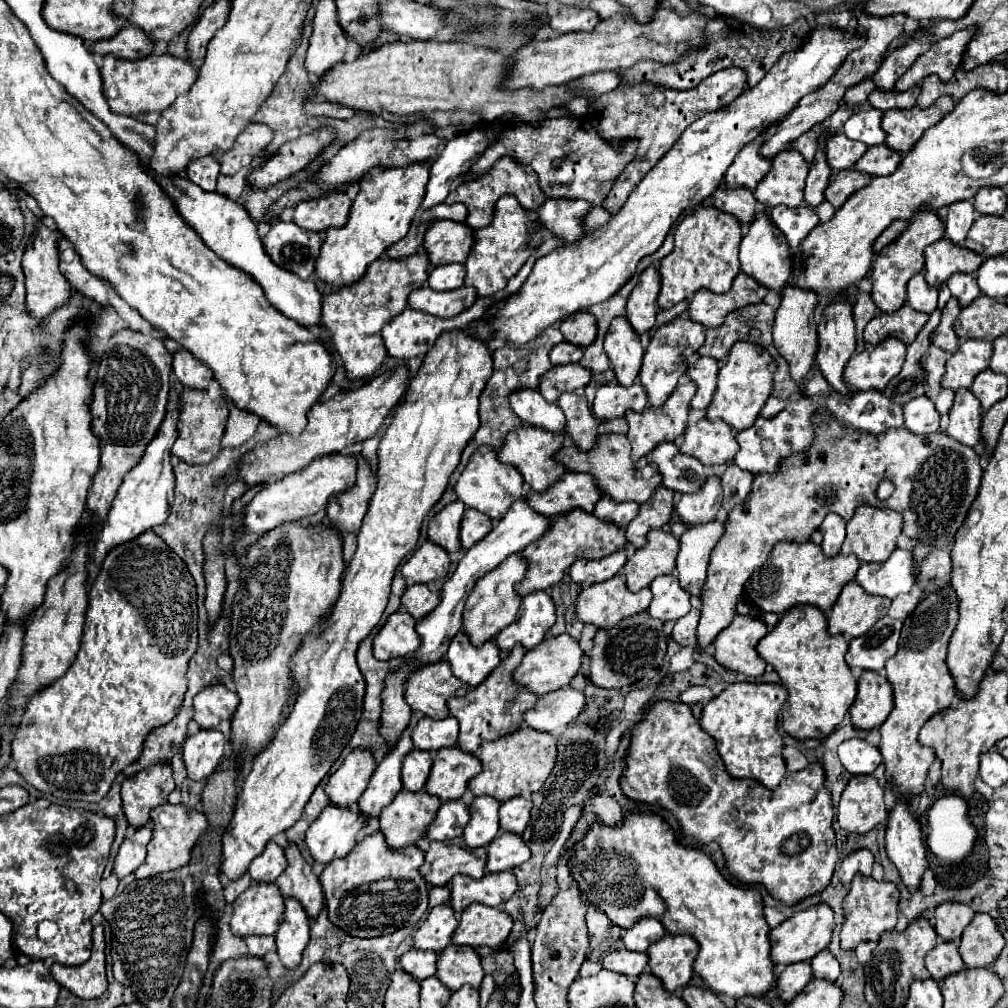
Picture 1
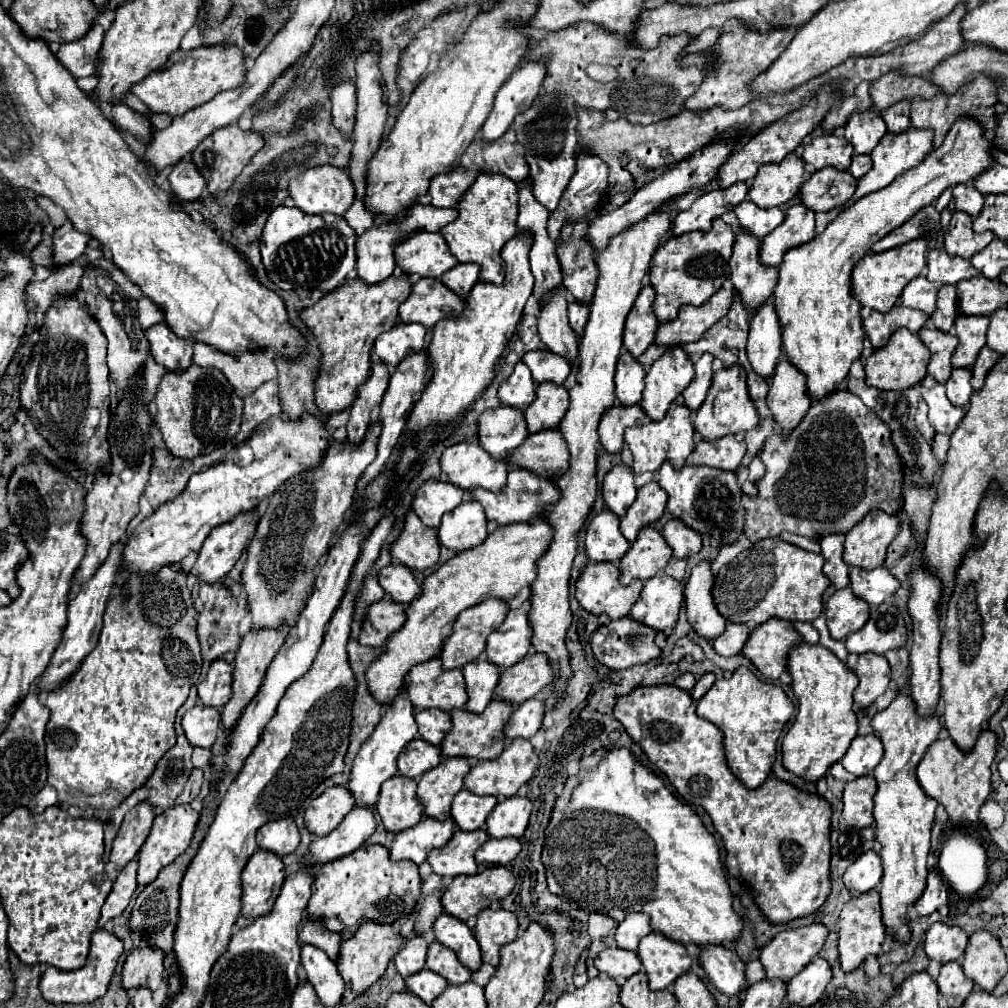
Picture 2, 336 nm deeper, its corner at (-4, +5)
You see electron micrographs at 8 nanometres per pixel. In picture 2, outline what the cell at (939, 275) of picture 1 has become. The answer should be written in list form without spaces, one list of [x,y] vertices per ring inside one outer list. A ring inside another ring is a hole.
[[[963,211],[953,213],[949,231],[945,235],[945,251],[949,255],[971,259],[975,253],[983,251],[993,241],[993,233],[989,233],[989,231],[975,233],[971,223],[973,223],[973,219],[967,213],[963,213]]]

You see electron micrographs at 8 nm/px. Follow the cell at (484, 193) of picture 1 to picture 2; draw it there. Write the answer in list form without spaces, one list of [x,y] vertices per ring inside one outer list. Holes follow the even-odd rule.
[[[509,129],[503,137],[499,137],[493,143],[485,143],[485,141],[475,139],[469,145],[469,149],[463,153],[459,165],[453,171],[443,173],[431,181],[431,187],[429,187],[429,195],[433,197],[431,205],[433,207],[457,207],[461,195],[473,185],[475,177],[479,177],[481,173],[501,173],[501,175],[513,179],[515,183],[521,183],[529,177],[529,165],[525,161],[525,147],[517,141],[513,129]],[[479,149],[483,149],[483,151],[479,153]]]

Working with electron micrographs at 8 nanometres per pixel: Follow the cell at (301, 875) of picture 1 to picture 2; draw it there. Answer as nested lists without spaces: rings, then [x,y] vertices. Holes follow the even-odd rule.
[[[309,917],[303,919],[303,923],[299,925],[299,941],[323,949],[333,961],[339,955],[341,937],[339,937],[339,933],[329,931],[325,927],[325,921],[321,921],[321,919],[309,919]]]

